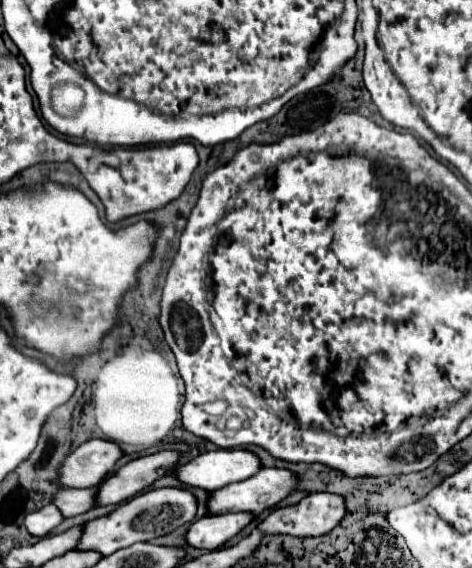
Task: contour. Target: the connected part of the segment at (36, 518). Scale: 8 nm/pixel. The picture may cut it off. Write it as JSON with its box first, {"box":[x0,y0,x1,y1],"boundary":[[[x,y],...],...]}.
{"box":[25,504,65,538],"boundary":[[[47,504],[45,508],[27,514],[27,518],[25,518],[25,528],[29,530],[29,534],[43,538],[43,536],[47,536],[53,528],[57,528],[63,520],[65,520],[65,518],[63,518],[63,514],[57,510],[57,506]]]}

